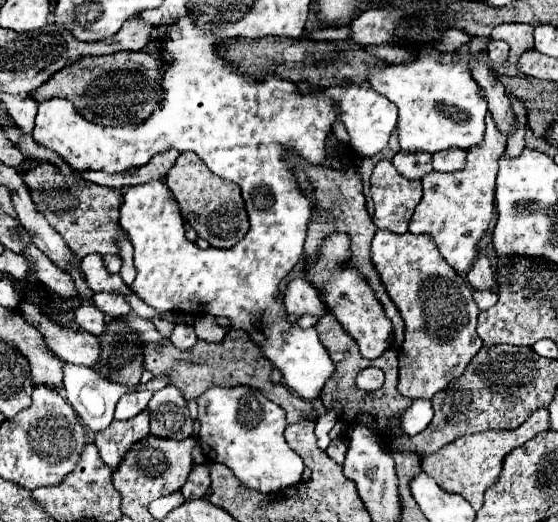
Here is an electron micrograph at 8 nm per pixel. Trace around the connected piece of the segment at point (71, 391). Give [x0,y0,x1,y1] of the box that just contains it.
[63,362,129,432]

